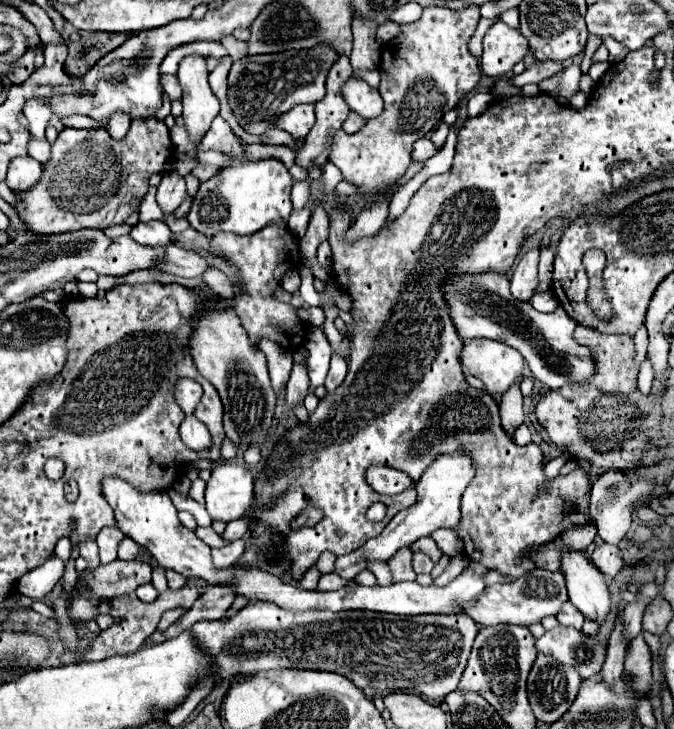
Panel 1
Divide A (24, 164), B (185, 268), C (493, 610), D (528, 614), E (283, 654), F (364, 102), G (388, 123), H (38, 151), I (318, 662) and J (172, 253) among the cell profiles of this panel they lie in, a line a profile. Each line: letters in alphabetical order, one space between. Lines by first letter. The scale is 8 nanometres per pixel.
A
B J
C D
E I
F
G
H

